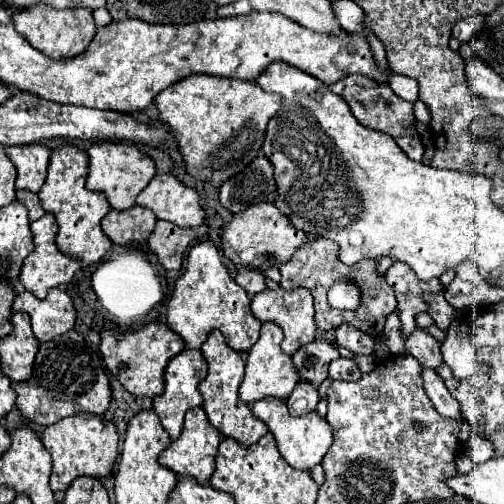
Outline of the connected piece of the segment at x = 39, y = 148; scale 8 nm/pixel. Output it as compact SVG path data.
M42 143L12 145L12 147L6 147L6 155L10 157L10 161L18 171L16 189L28 189L38 193L46 179L50 149Z

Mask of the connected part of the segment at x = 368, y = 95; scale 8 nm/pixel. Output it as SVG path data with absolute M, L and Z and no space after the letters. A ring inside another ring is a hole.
M348 75L340 81L336 81L334 85L330 85L328 89L332 89L336 95L340 95L352 115L368 129L376 129L380 133L388 133L396 143L398 147L412 159L412 161L420 161L422 159L422 143L420 143L420 137L418 137L418 131L416 131L416 119L414 119L414 111L412 111L412 103L400 99L392 89L390 85L378 85L374 83L372 79L364 77L364 75Z

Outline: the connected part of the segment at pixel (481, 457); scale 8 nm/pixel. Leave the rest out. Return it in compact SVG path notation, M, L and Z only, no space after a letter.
M466 429L464 433L468 433L470 437L468 437L468 447L470 447L470 457L472 457L472 461L474 461L474 465L480 465L480 463L484 463L484 461L488 461L492 455L494 455L494 451L492 451L492 443L488 441L488 439L480 439L480 437L472 437L472 433Z

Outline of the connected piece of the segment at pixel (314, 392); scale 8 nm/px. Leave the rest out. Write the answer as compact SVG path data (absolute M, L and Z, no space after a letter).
M298 383L296 389L292 391L290 399L286 401L288 407L294 405L294 401L298 401L298 399L304 399L306 401L306 411L308 413L310 411L316 411L316 405L318 405L318 389L314 385L310 385L310 383Z

